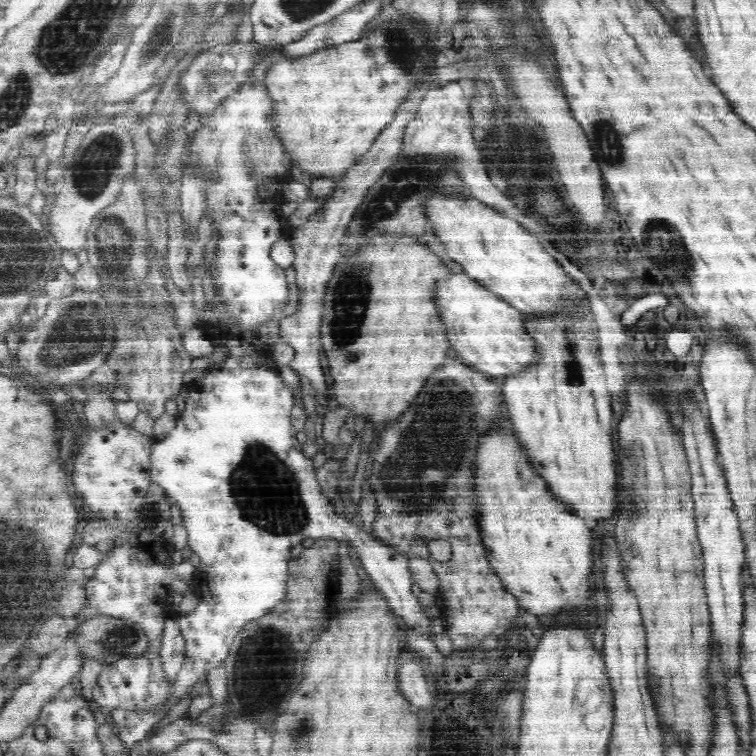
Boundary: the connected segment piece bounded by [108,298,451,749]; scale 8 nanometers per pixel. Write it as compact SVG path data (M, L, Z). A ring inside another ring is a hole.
M215 298L220 308L220 320L212 320L211 305L208 304L203 325L228 328L226 338L221 344L230 349L232 358L223 364L215 364L212 368L202 370L197 381L200 388L188 392L185 410L177 418L176 428L162 441L154 442L151 451L151 479L161 485L171 501L181 508L183 526L188 532L189 545L192 551L201 558L196 568L194 584L200 594L196 610L188 616L179 616L179 626L185 638L186 658L182 668L171 685L171 690L162 702L148 708L112 708L111 714L117 726L119 737L128 748L134 746L136 740L148 736L156 722L160 722L168 710L187 694L191 686L208 670L223 664L228 654L230 642L248 622L266 614L285 596L289 578L290 550L296 544L310 537L314 539L333 538L339 542L347 542L355 558L360 561L363 573L376 582L378 589L389 599L393 611L401 617L406 629L420 633L422 637L434 638L438 634L448 634L451 622L447 614L442 613L433 622L426 614L426 606L412 591L413 570L411 559L398 552L393 546L376 538L372 532L364 530L357 519L348 519L338 514L332 499L320 491L316 477L316 468L312 458L306 456L303 448L303 436L297 434L290 422L290 416L296 408L298 395L285 386L276 368L268 366L266 356L256 356L255 352L262 348L260 337L256 331L242 330L230 324L226 317L226 309Z

